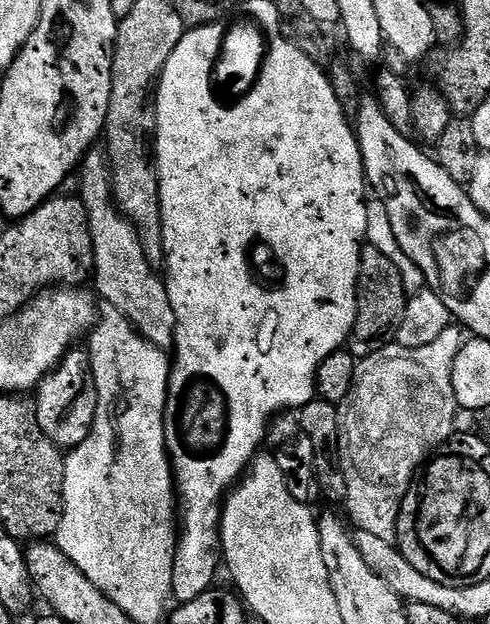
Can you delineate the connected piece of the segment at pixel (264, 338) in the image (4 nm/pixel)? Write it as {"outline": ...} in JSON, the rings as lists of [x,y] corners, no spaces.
{"outline":[[[206,23],[203,27],[193,28],[192,33],[182,36],[180,45],[168,57],[168,61],[162,70],[162,78],[158,81],[158,90],[156,92],[156,110],[158,112],[158,129],[154,136],[154,154],[156,156],[156,166],[158,168],[158,184],[160,185],[160,217],[162,218],[162,253],[164,256],[164,278],[166,288],[168,289],[168,301],[172,301],[172,313],[176,313],[176,329],[174,330],[174,345],[172,348],[172,366],[170,368],[170,396],[166,398],[166,416],[164,425],[166,426],[166,452],[170,454],[170,470],[174,473],[177,494],[180,496],[180,530],[178,533],[178,547],[174,551],[174,564],[172,565],[172,589],[171,596],[178,603],[187,603],[196,601],[200,593],[211,590],[215,586],[214,578],[220,571],[220,560],[222,559],[222,532],[220,530],[220,508],[224,502],[224,496],[241,480],[246,474],[251,463],[254,462],[255,455],[259,454],[258,447],[267,438],[272,420],[281,415],[282,412],[291,409],[300,409],[305,403],[311,403],[316,398],[316,388],[318,385],[318,370],[324,361],[332,353],[343,350],[347,346],[348,340],[354,333],[354,322],[358,312],[358,274],[360,273],[360,253],[366,243],[366,226],[368,225],[368,213],[366,204],[368,202],[368,184],[366,182],[366,170],[362,164],[362,154],[358,148],[358,136],[355,135],[351,120],[346,119],[345,113],[341,111],[340,103],[336,99],[333,87],[330,84],[329,74],[317,63],[307,57],[298,47],[297,42],[290,47],[276,45],[275,55],[270,55],[268,64],[268,77],[263,77],[262,82],[255,83],[256,89],[252,93],[241,96],[237,100],[235,107],[223,105],[220,109],[214,108],[212,101],[208,101],[208,92],[206,92],[206,70],[208,61],[214,56],[214,47],[216,45],[216,29],[213,23]]]}

